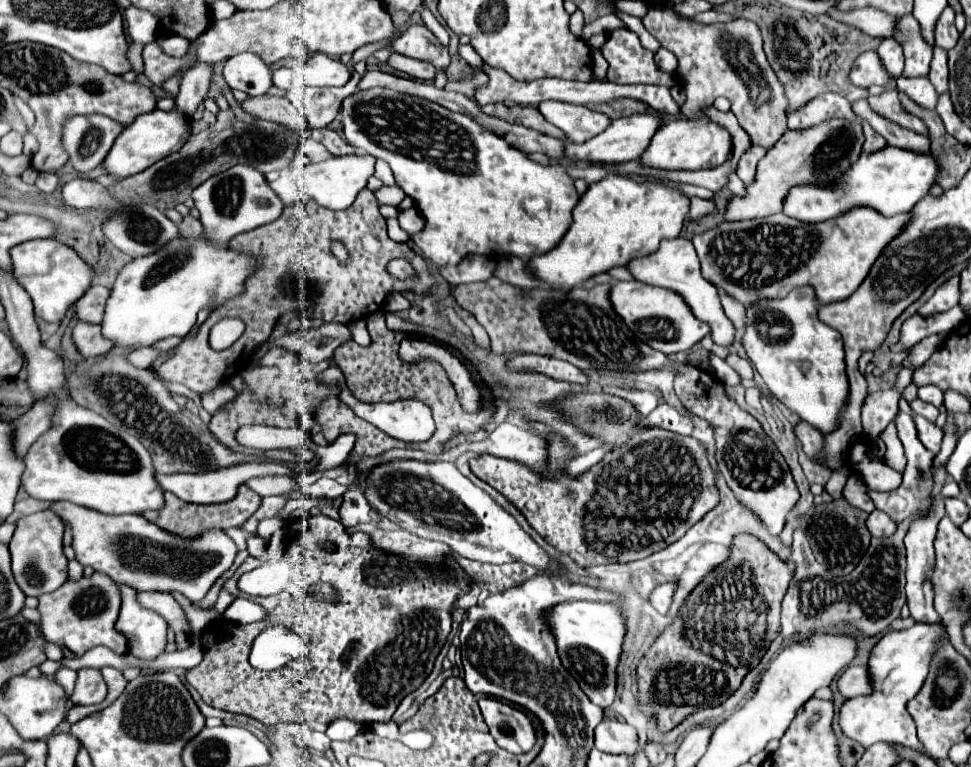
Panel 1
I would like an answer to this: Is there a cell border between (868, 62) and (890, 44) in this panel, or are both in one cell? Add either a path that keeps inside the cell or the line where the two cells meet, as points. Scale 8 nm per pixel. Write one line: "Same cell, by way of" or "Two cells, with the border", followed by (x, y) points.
Two cells, with the border (877, 50), (878, 56), (881, 58), (882, 64), (885, 65), (887, 71), (889, 71), (889, 73), (895, 79)

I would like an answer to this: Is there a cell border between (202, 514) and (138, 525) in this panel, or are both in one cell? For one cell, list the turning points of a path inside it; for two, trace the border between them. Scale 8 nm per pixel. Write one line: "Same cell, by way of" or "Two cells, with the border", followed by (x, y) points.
Two cells, with the border (143, 514), (147, 521), (184, 540), (201, 537), (201, 535), (213, 529), (225, 532)

